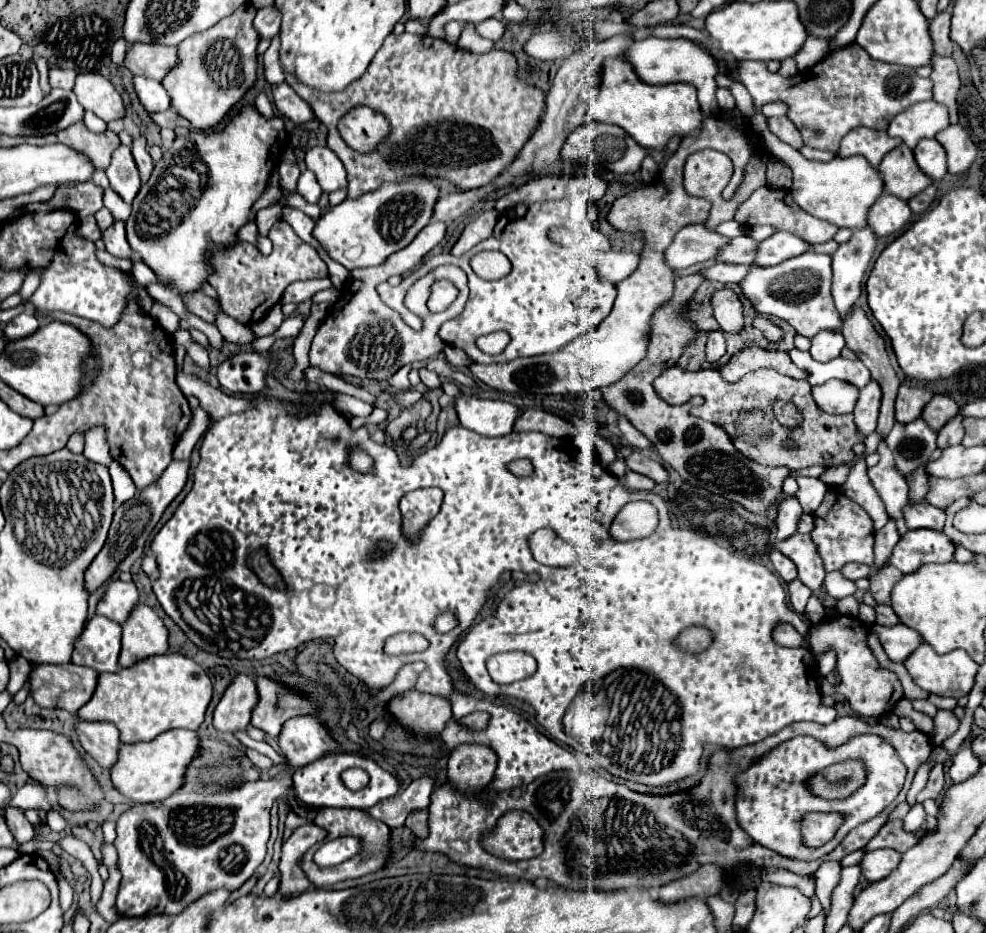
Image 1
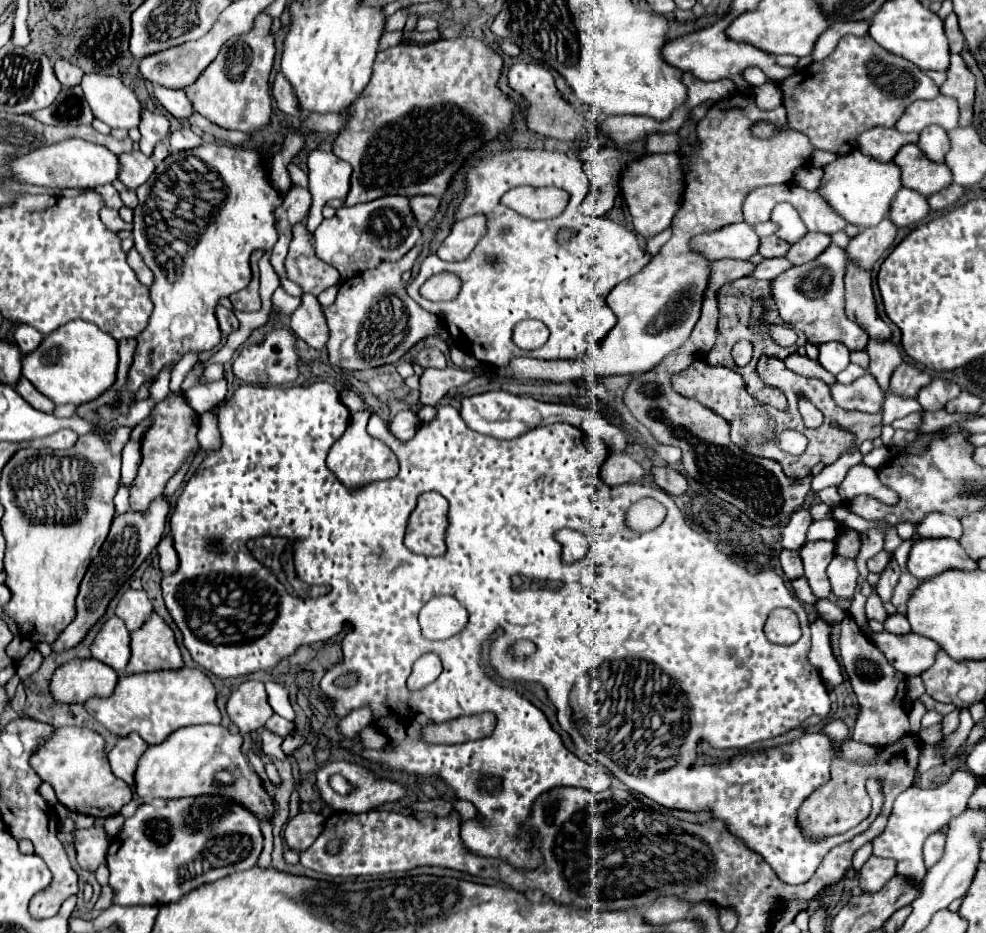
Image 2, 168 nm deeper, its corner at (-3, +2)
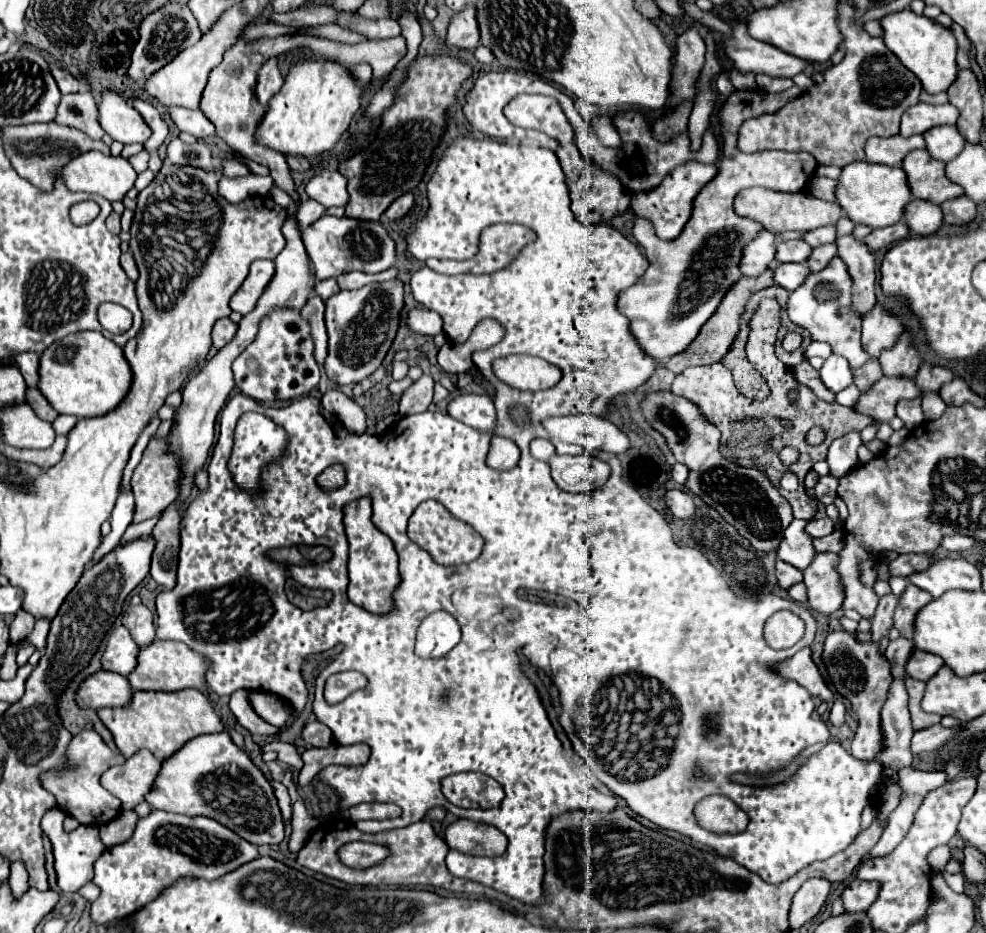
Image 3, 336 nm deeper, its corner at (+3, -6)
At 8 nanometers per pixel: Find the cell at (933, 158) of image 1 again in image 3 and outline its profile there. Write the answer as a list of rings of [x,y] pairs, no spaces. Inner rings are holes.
[[[956,126],[930,128],[924,134],[924,138],[926,138],[930,156],[936,160],[942,160],[942,162],[954,160],[954,156],[958,156],[962,152],[962,146],[966,144],[966,140],[962,138],[962,134],[958,132]]]

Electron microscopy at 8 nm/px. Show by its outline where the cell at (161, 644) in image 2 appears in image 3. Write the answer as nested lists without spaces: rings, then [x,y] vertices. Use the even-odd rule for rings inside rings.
[[[156,640],[150,646],[140,650],[138,666],[128,676],[128,680],[134,690],[164,690],[164,692],[176,692],[184,688],[204,690],[208,668],[210,668],[210,658],[190,650],[186,644],[170,642],[170,640]]]

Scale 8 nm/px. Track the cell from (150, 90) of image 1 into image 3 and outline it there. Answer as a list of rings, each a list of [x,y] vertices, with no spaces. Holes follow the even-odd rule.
[[[170,108],[170,118],[174,124],[198,140],[212,138],[216,134],[216,128],[210,124],[210,120],[200,110],[188,110],[188,108]]]

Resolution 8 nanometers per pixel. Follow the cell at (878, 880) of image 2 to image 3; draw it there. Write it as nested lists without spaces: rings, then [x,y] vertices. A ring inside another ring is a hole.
[[[850,880],[844,890],[842,890],[842,902],[844,902],[844,912],[854,914],[854,912],[866,912],[876,896],[878,896],[880,884],[878,882],[864,882],[864,880]]]

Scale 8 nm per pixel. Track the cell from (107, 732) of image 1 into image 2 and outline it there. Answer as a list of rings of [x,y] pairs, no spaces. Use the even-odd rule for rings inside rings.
[[[128,734],[128,736],[120,736],[116,738],[116,744],[114,748],[110,750],[110,768],[112,772],[122,778],[124,782],[132,784],[134,780],[134,770],[136,770],[136,764],[138,764],[138,758],[142,756],[142,752],[146,750],[146,742],[136,734]]]

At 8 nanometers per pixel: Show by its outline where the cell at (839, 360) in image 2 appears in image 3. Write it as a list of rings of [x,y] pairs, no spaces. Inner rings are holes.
[[[834,354],[820,368],[820,378],[822,378],[824,386],[834,394],[838,394],[840,390],[844,390],[846,386],[850,386],[854,382],[852,370],[850,370],[850,364],[846,362],[846,358],[834,356]]]

